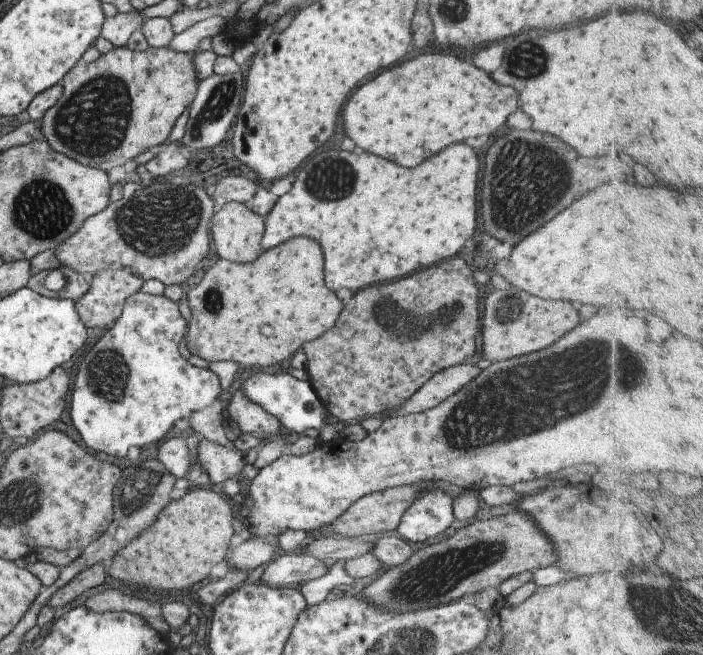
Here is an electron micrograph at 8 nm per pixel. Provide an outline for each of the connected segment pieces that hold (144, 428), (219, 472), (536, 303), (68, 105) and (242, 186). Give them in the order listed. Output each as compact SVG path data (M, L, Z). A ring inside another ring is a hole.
M140 290L125 299L117 320L114 320L105 334L85 352L85 356L83 356L79 368L77 368L79 372L75 374L75 380L73 380L71 400L69 400L69 418L87 448L91 448L91 450L95 450L95 452L103 452L103 454L107 454L107 456L117 456L117 458L121 458L121 456L125 456L127 448L131 448L131 446L145 446L145 444L151 444L151 442L161 440L163 434L173 426L175 420L189 417L191 413L209 406L217 398L222 392L217 376L205 367L200 368L191 365L187 359L183 359L181 354L179 354L177 348L179 348L179 342L181 342L183 334L185 334L185 321L177 309L177 302L171 301L164 295L148 295Z
M205 439L198 442L196 457L201 468L207 473L207 478L213 484L222 483L227 478L241 474L241 469L247 464L244 453Z
M493 292L487 296L483 318L481 318L481 352L482 358L494 363L495 360L507 360L513 356L523 356L535 350L541 350L555 340L559 340L565 332L569 332L577 322L577 312L569 302L551 302L543 298L529 296L527 292L519 292L519 308L493 308L495 302L509 298L507 292Z
M123 46L113 47L90 63L79 59L65 73L61 83L59 98L40 119L42 139L71 160L107 172L110 168L122 166L150 146L161 146L166 141L173 123L194 99L198 80L193 53L175 52L168 47L147 47L135 52Z
M229 176L229 178L219 178L216 185L209 192L215 207L218 208L229 201L248 205L256 189L257 186L253 181L247 180L247 178Z

